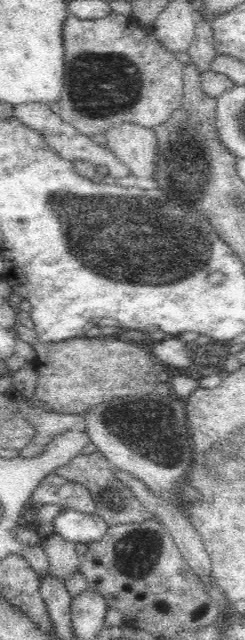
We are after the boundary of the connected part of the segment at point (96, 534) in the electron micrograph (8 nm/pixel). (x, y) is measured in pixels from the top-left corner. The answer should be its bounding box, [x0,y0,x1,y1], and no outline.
[52,509,110,543]

